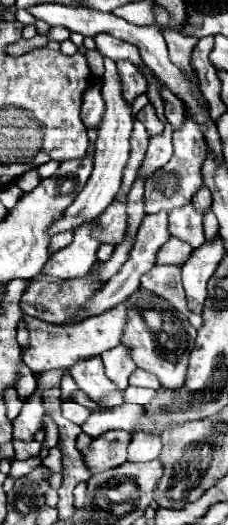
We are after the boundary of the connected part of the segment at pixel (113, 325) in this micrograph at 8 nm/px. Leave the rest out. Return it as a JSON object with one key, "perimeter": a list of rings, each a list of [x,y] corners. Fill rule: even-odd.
{"perimeter":[[[125,304],[115,306],[109,312],[103,312],[99,316],[91,316],[79,324],[71,326],[53,326],[49,322],[41,322],[31,316],[23,316],[23,322],[29,330],[29,342],[27,350],[21,350],[23,362],[35,372],[45,372],[45,370],[55,370],[55,368],[71,368],[79,358],[89,358],[103,354],[105,350],[113,348],[119,344],[121,334],[123,334],[123,324],[127,318],[127,308]]]}

